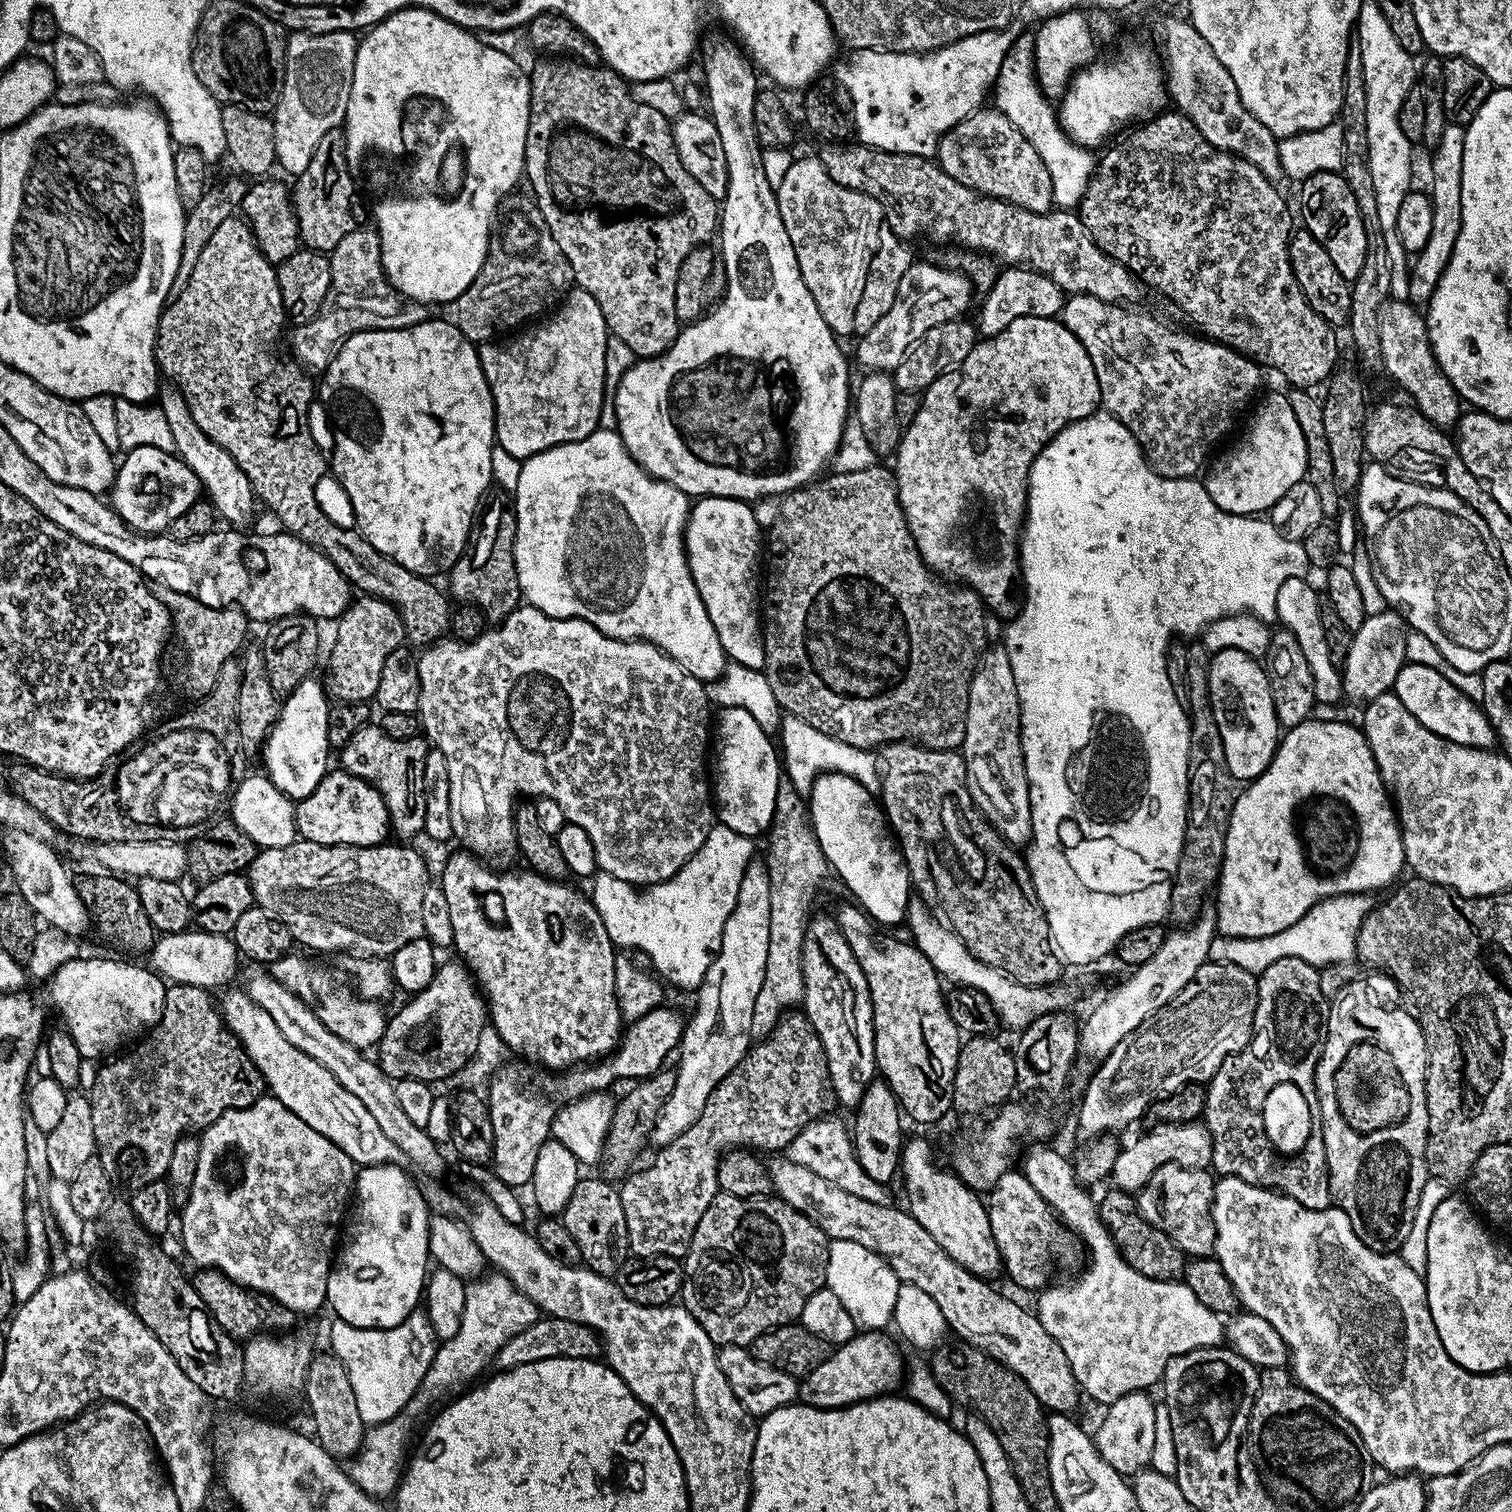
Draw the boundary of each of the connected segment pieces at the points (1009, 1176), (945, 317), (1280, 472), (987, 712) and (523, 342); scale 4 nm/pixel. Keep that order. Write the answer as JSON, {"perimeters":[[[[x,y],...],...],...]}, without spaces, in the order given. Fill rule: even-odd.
{"perimeters":[[[[1009,1170],[1006,1174],[1002,1174],[1002,1178],[998,1178],[995,1188],[991,1189],[986,1196],[986,1207],[988,1210],[988,1217],[990,1218],[990,1230],[994,1234],[994,1242],[998,1246],[1000,1251],[1000,1263],[1002,1265],[1003,1271],[1008,1272],[1008,1276],[1017,1284],[1020,1288],[1036,1288],[1035,1290],[1040,1290],[1049,1283],[1048,1271],[1052,1268],[1052,1256],[1060,1264],[1072,1264],[1076,1260],[1076,1244],[1078,1248],[1078,1240],[1075,1235],[1065,1225],[1062,1223],[1059,1216],[1052,1211],[1052,1208],[1045,1202],[1042,1197],[1038,1194],[1038,1190],[1034,1190],[1034,1186],[1030,1186],[1030,1182],[1025,1178],[1023,1171],[1020,1170]]],[[[914,262],[898,286],[894,306],[865,336],[859,337],[856,360],[871,372],[891,373],[902,362],[902,358],[922,338],[926,330],[934,330],[942,322],[961,319],[974,297],[972,283],[960,272],[941,266],[939,263],[920,264]]],[[[1270,393],[1257,406],[1240,440],[1234,441],[1220,457],[1217,455],[1211,461],[1208,477],[1203,477],[1202,483],[1219,508],[1239,516],[1267,513],[1290,486],[1305,479],[1307,448],[1295,418],[1297,411],[1297,405],[1292,405],[1282,393]]],[[[1002,646],[989,647],[972,676],[962,755],[966,762],[968,789],[976,808],[995,826],[1007,844],[1027,845],[1032,839],[1032,819],[1020,741],[1020,703],[1014,670],[1010,670],[1010,658]]],[[[577,287],[569,291],[551,315],[525,327],[516,335],[520,334],[513,340],[485,342],[478,348],[482,374],[486,374],[496,407],[496,444],[499,451],[501,448],[516,462],[523,462],[559,444],[578,442],[601,427],[600,415],[604,412],[606,393],[606,346],[610,335],[602,310],[598,310],[598,302],[594,302],[586,290]]]]}

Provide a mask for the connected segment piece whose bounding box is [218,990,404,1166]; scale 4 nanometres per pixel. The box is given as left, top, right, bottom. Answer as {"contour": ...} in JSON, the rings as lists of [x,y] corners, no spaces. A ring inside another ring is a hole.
{"contour":[[[247,991],[227,992],[218,1000],[220,1015],[254,1066],[258,1066],[267,1091],[275,1100],[282,1102],[286,1110],[294,1110],[294,1114],[298,1114],[306,1126],[318,1130],[322,1138],[330,1138],[330,1142],[341,1148],[357,1166],[400,1164],[404,1160],[402,1150],[398,1150],[398,1146],[386,1138],[386,1133],[378,1127],[378,1121],[370,1115],[370,1110],[366,1110],[366,1106],[362,1106],[354,1094],[346,1091],[342,1082],[338,1082],[338,1078],[334,1078],[334,1074],[330,1074],[322,1062],[314,1062],[310,1054],[302,1054],[302,1050],[298,1050],[298,1046],[294,1046],[294,1042],[290,1042],[282,1030],[278,1030],[274,1018],[270,1018],[266,1010],[250,999]]]}

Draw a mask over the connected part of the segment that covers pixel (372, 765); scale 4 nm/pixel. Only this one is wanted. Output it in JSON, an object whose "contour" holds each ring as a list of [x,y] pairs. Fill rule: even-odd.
{"contour":[[[369,722],[359,728],[338,752],[339,767],[343,771],[362,778],[368,784],[373,784],[382,794],[388,811],[391,835],[404,842],[412,842],[416,835],[419,837],[424,831],[428,793],[421,773],[417,765],[416,768],[412,765],[412,760],[423,762],[429,747],[429,741],[423,735],[417,734],[408,740],[390,738],[379,726]]]}

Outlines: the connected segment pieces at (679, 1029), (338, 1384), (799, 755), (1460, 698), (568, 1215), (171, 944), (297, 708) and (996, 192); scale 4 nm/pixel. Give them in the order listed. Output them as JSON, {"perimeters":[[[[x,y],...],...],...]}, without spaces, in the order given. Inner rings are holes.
{"perimeters":[[[[661,1006],[655,1008],[642,1018],[633,1020],[623,1031],[617,1049],[610,1056],[598,1060],[595,1064],[578,1066],[565,1071],[556,1082],[556,1088],[561,1096],[561,1101],[572,1102],[583,1099],[590,1092],[595,1094],[608,1090],[618,1080],[637,1080],[652,1076],[663,1069],[664,1060],[679,1047],[683,1036],[683,1015],[676,1011]]],[[[316,1354],[306,1374],[303,1399],[308,1399],[312,1411],[312,1424],[316,1427],[314,1439],[337,1458],[355,1457],[364,1441],[366,1426],[362,1414],[358,1414],[358,1402],[354,1399],[354,1386],[350,1386],[350,1374],[338,1357],[331,1354]]],[[[785,713],[781,717],[778,742],[786,778],[800,795],[806,796],[811,793],[813,783],[822,772],[842,772],[863,784],[868,784],[869,781],[876,784],[882,778],[879,767],[871,768],[875,762],[876,765],[878,762],[877,757],[875,760],[873,757],[875,755],[871,751],[838,742],[832,736],[814,729],[814,726],[810,726],[796,715]]],[[[1405,663],[1404,668],[1398,670],[1394,691],[1402,706],[1406,706],[1406,710],[1410,710],[1410,714],[1414,714],[1414,718],[1426,726],[1426,730],[1434,730],[1434,734],[1450,742],[1471,748],[1491,749],[1497,743],[1496,731],[1483,707],[1478,706],[1465,689],[1452,683],[1442,671],[1428,665]]],[[[580,1179],[574,1194],[570,1194],[570,1202],[566,1202],[562,1221],[566,1230],[578,1244],[586,1267],[600,1276],[612,1278],[630,1256],[626,1214],[622,1210],[622,1198],[617,1185],[607,1179],[599,1179]]],[[[185,930],[161,935],[152,945],[151,967],[165,981],[174,984],[189,984],[209,990],[223,989],[236,976],[238,953],[228,936],[219,936],[199,930]]],[[[312,676],[304,679],[283,699],[275,725],[264,743],[262,757],[266,760],[266,775],[293,801],[308,797],[329,769],[328,752],[332,750],[329,710],[330,700],[323,683]]],[[[977,110],[940,137],[935,159],[950,178],[984,196],[993,196],[1031,212],[1051,212],[1052,183],[1046,162],[1001,112]]]]}

